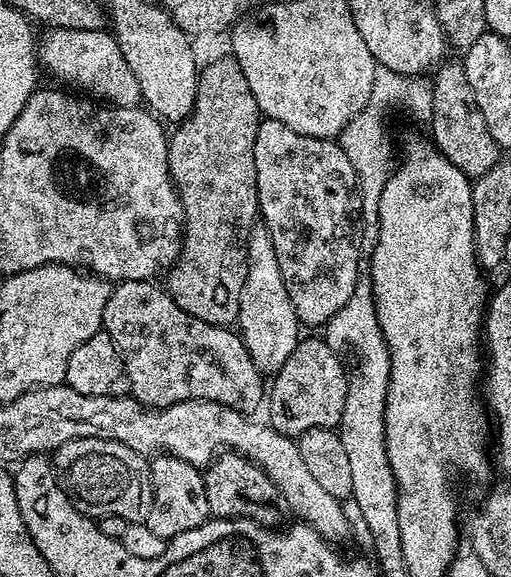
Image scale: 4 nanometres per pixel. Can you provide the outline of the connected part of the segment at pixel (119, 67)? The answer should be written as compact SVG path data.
M53 27L47 28L45 32L43 37L41 34L36 45L38 64L45 72L47 69L58 80L55 82L61 83L87 98L107 105L133 109L143 104L140 83L136 83L136 75L132 75L132 67L128 67L128 59L124 59L124 51L120 51L113 32L107 31L105 28L56 29Z

